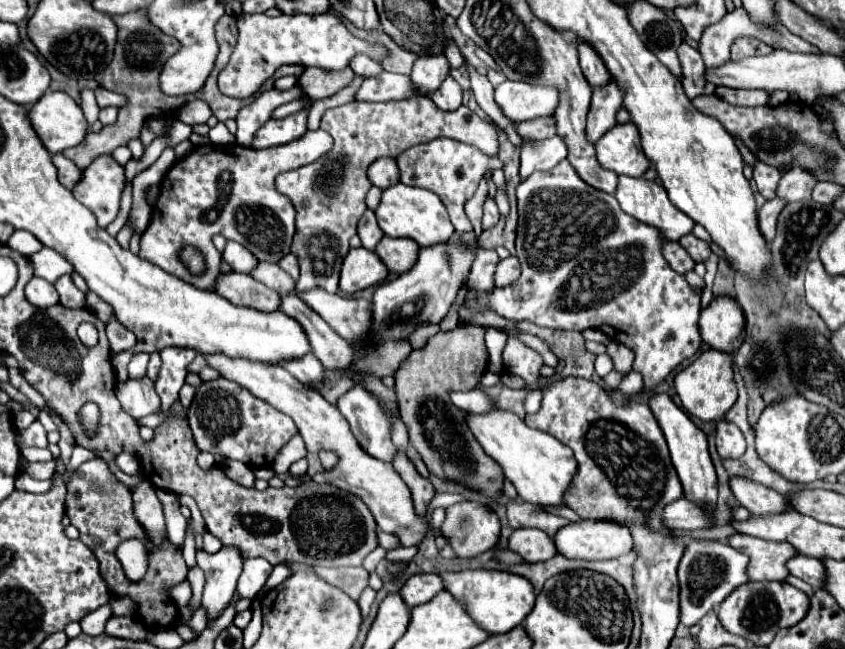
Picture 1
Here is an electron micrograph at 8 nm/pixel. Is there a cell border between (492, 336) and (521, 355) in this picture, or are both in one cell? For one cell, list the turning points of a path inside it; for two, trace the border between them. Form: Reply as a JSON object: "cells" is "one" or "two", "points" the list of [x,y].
{"cells":"two","points":[[504,371],[502,353],[506,341],[510,338],[510,336]]}

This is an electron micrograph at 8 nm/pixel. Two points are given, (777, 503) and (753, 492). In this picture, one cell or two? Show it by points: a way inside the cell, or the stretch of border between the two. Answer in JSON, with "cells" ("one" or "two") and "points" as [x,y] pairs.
{"cells":"one","points":[[774,506]]}

